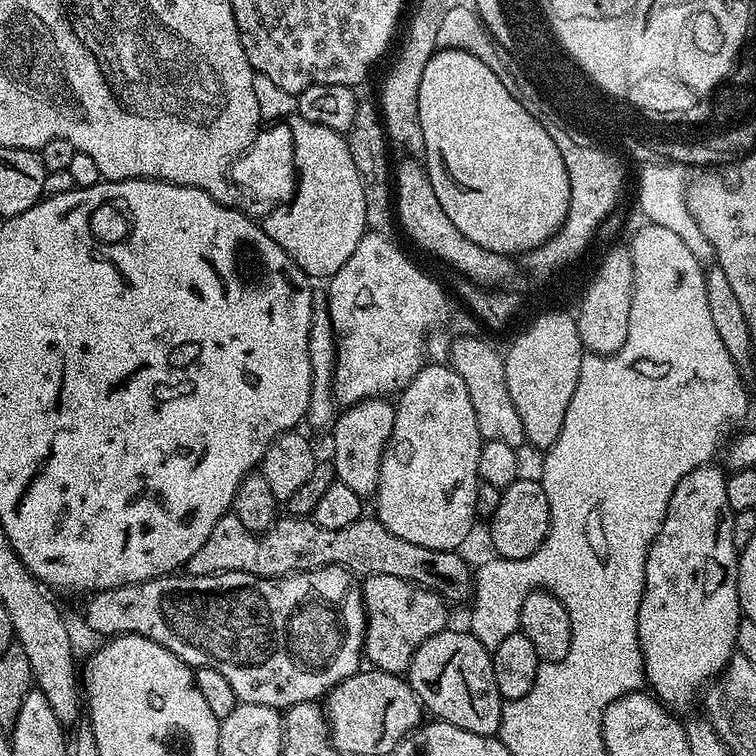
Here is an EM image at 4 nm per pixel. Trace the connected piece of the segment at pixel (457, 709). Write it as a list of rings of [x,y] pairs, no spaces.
[[[452,631],[434,634],[414,650],[414,658],[406,673],[408,685],[435,719],[470,730],[470,734],[496,736],[505,701],[501,700],[494,682],[491,651],[482,646],[471,631]]]

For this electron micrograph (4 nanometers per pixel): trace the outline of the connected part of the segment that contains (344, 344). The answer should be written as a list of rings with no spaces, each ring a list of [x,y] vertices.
[[[366,232],[345,266],[329,279],[328,300],[324,304],[337,338],[332,395],[340,406],[357,404],[371,396],[384,398],[403,391],[426,362],[424,348],[429,330],[438,325],[448,312],[443,288],[388,238],[383,233]]]

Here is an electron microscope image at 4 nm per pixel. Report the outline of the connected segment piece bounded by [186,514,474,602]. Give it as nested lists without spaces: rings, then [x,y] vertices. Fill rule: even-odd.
[[[229,514],[220,519],[214,530],[210,530],[210,538],[206,538],[206,542],[202,542],[198,549],[198,554],[188,560],[186,572],[190,576],[212,576],[215,572],[249,572],[255,576],[278,577],[337,564],[339,568],[346,568],[360,578],[374,574],[394,574],[394,578],[407,580],[417,588],[428,588],[444,597],[445,601],[453,602],[452,600],[464,600],[467,596],[469,599],[474,592],[473,569],[468,569],[467,562],[460,555],[459,551],[443,552],[430,550],[426,546],[414,546],[414,542],[406,542],[406,538],[390,534],[390,530],[386,530],[386,526],[382,526],[382,522],[375,518],[355,520],[350,526],[342,526],[342,530],[326,530],[311,518],[285,515],[277,519],[267,532],[257,534],[246,530],[246,526],[242,526],[236,516]]]

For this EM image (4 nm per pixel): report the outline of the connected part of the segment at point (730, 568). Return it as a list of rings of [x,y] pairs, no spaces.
[[[715,463],[704,464],[690,474],[686,474],[682,478],[682,482],[678,482],[678,486],[668,503],[666,518],[662,522],[662,526],[658,530],[658,534],[654,538],[654,542],[650,546],[648,557],[646,558],[646,582],[644,583],[642,602],[638,606],[638,642],[640,643],[642,658],[644,659],[644,678],[647,687],[651,689],[660,703],[672,710],[686,707],[695,698],[696,691],[698,691],[698,696],[698,693],[705,685],[715,681],[720,673],[723,672],[724,667],[728,665],[729,660],[732,659],[736,652],[738,626],[742,619],[740,599],[738,598],[738,590],[736,589],[736,579],[738,578],[738,570],[736,569],[738,549],[734,546],[734,534],[732,533],[732,518],[734,513],[730,502],[726,502],[726,482],[728,481],[728,477],[723,467],[721,467],[722,469],[716,467],[717,465]]]

